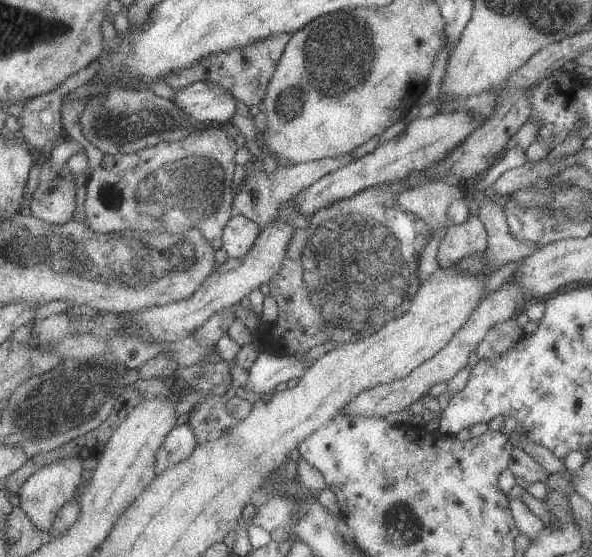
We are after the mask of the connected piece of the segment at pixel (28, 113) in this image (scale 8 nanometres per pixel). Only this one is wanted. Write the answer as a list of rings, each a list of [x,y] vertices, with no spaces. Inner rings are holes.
[[[98,60],[68,76],[55,90],[33,97],[23,104],[22,112],[18,116],[20,130],[17,135],[35,150],[50,146],[57,138],[64,135],[60,119],[62,96],[90,82],[96,70]]]

